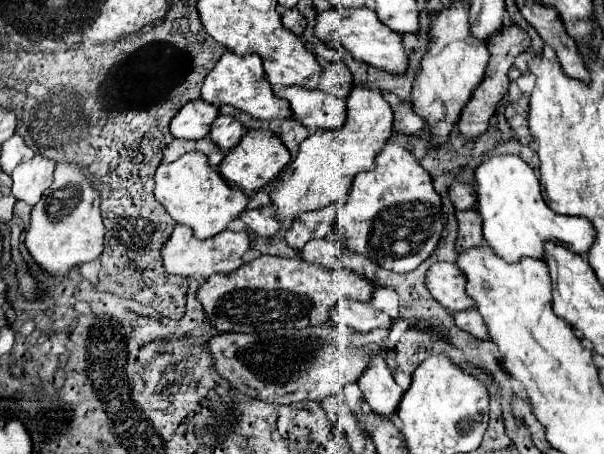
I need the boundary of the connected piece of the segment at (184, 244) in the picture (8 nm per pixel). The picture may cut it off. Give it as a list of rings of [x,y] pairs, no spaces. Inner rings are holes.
[[[177,224],[171,238],[165,242],[165,248],[161,252],[165,270],[169,274],[179,276],[191,276],[191,278],[209,278],[215,272],[233,272],[239,266],[243,266],[243,254],[249,250],[249,234],[247,230],[223,230],[221,234],[199,240],[195,238],[193,230],[185,224]]]

